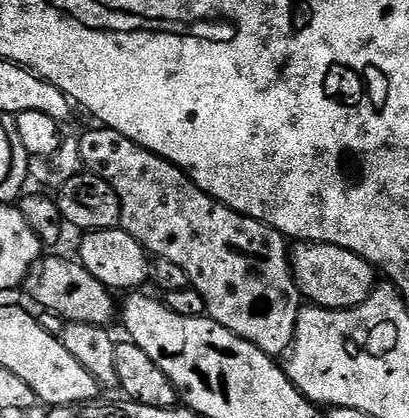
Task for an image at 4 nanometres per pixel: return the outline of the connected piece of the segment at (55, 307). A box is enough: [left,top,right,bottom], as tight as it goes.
[31,258,118,326]

